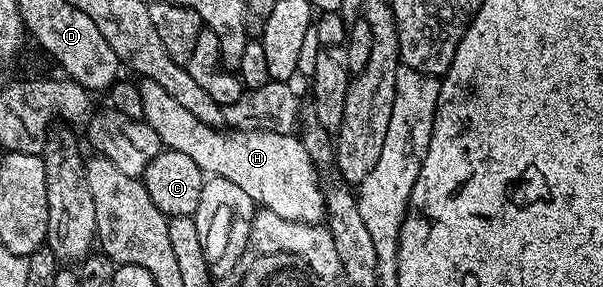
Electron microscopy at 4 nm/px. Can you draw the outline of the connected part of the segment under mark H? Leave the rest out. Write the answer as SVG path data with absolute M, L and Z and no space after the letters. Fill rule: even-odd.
M143 80L138 83L138 88L142 121L157 132L166 149L185 152L185 156L193 159L193 164L197 164L204 175L237 184L237 188L242 188L254 200L256 207L277 212L277 216L284 220L316 224L324 221L327 199L321 186L319 190L320 171L309 152L305 152L300 137L294 133L216 128L202 123L184 105L177 104L161 85Z

